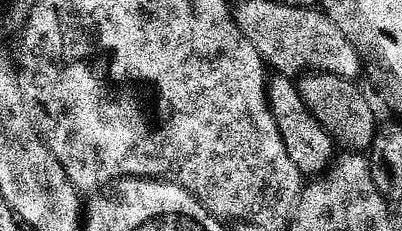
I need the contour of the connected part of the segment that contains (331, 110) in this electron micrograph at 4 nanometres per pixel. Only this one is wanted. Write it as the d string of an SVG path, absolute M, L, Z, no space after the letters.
M313 72L299 77L300 96L320 124L332 136L337 145L345 144L356 154L369 151L378 131L376 112L372 104L360 93L359 83L341 76L331 76L325 72Z

